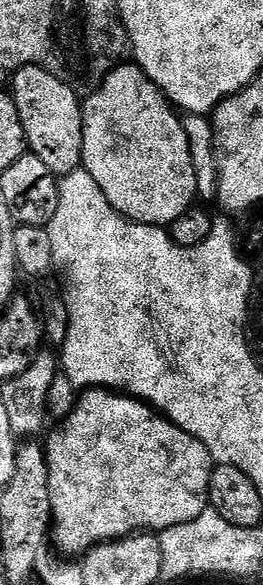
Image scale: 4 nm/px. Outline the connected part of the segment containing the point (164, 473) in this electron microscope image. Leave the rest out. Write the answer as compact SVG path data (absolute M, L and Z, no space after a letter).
M88 388L75 401L75 408L67 417L61 420L59 429L45 440L47 465L49 466L49 502L51 503L51 519L53 521L53 544L60 548L62 555L67 558L79 558L96 548L98 544L110 544L113 540L124 540L127 536L136 534L158 534L167 528L181 526L185 522L193 522L201 513L208 511L209 482L213 461L209 450L193 434L185 434L181 426L168 420L162 412L155 411L149 404L134 396L122 392L113 392L109 388Z

